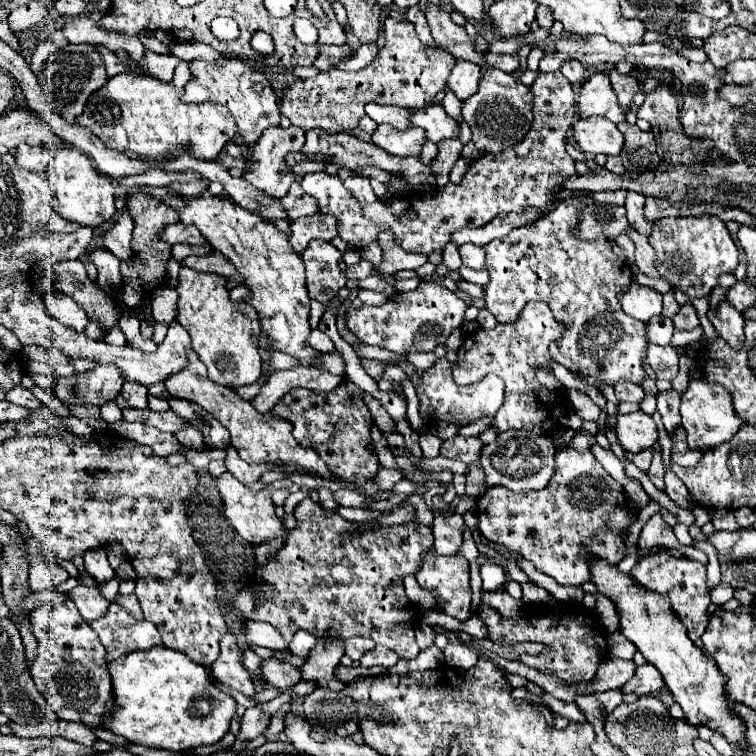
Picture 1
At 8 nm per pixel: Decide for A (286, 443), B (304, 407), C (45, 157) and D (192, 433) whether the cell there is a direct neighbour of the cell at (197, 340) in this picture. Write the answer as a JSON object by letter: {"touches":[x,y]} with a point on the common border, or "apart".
{"A":{"touches":[207,371]},"B":"apart","C":"apart","D":"apart"}

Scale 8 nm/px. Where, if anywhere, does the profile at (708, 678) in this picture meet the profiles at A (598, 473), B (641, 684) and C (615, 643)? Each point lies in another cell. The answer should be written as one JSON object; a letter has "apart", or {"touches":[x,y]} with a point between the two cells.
{"A":{"touches":[598,558]},"B":{"touches":[658,671]},"C":{"touches":[628,639]}}

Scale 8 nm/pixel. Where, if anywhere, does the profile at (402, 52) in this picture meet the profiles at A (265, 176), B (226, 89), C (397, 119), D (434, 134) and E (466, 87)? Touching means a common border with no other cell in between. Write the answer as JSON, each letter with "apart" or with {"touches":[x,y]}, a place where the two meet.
{"A":{"touches":[299,127]},"B":{"touches":[278,105]},"C":{"touches":[385,105]},"D":{"touches":[423,106]},"E":{"touches":[450,73]}}

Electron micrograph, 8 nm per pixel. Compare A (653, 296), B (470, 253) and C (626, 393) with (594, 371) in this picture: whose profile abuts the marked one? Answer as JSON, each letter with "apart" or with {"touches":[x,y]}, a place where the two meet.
{"A":{"touches":[624,310]},"B":{"touches":[485,257]},"C":{"touches":[629,380]}}

